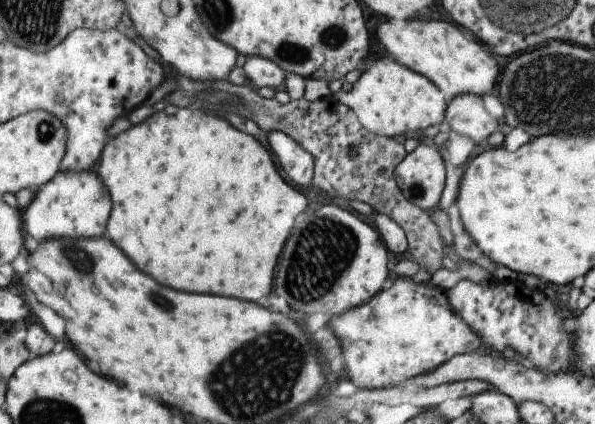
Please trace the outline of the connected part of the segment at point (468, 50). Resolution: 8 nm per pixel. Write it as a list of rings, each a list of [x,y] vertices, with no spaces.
[[[388,19],[380,23],[376,33],[383,47],[402,65],[438,83],[438,87],[448,95],[448,101],[460,94],[482,95],[496,89],[496,61],[482,49],[482,45],[470,39],[468,32],[462,31],[462,26],[438,19]]]

